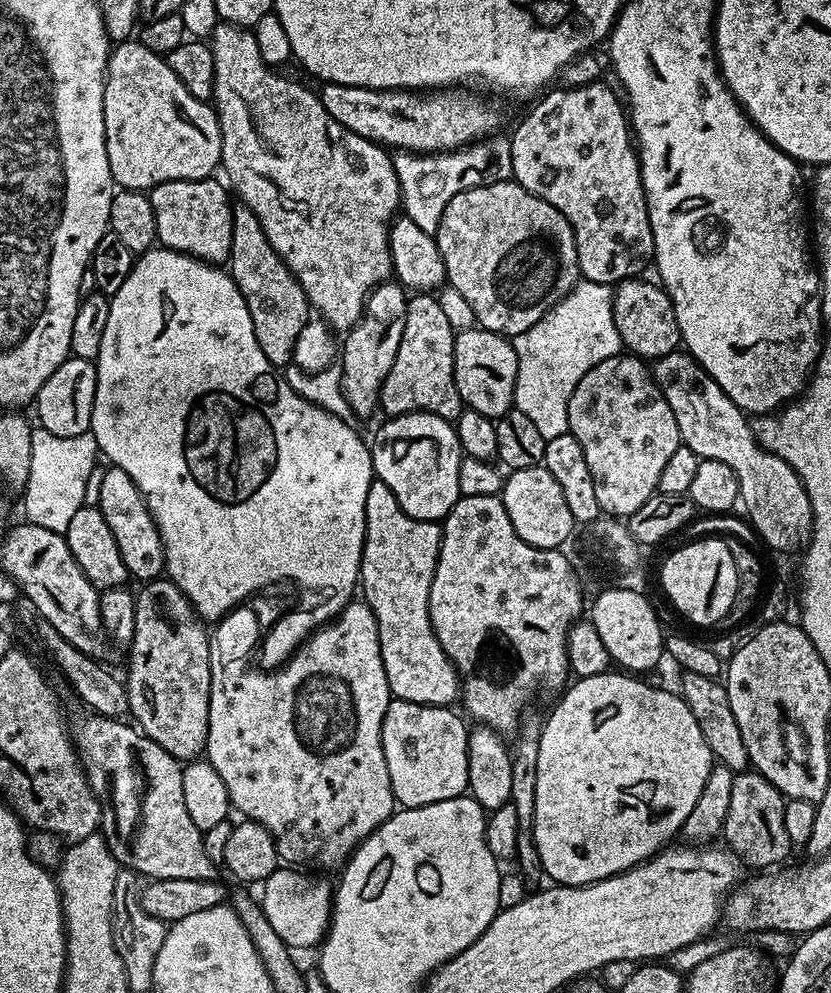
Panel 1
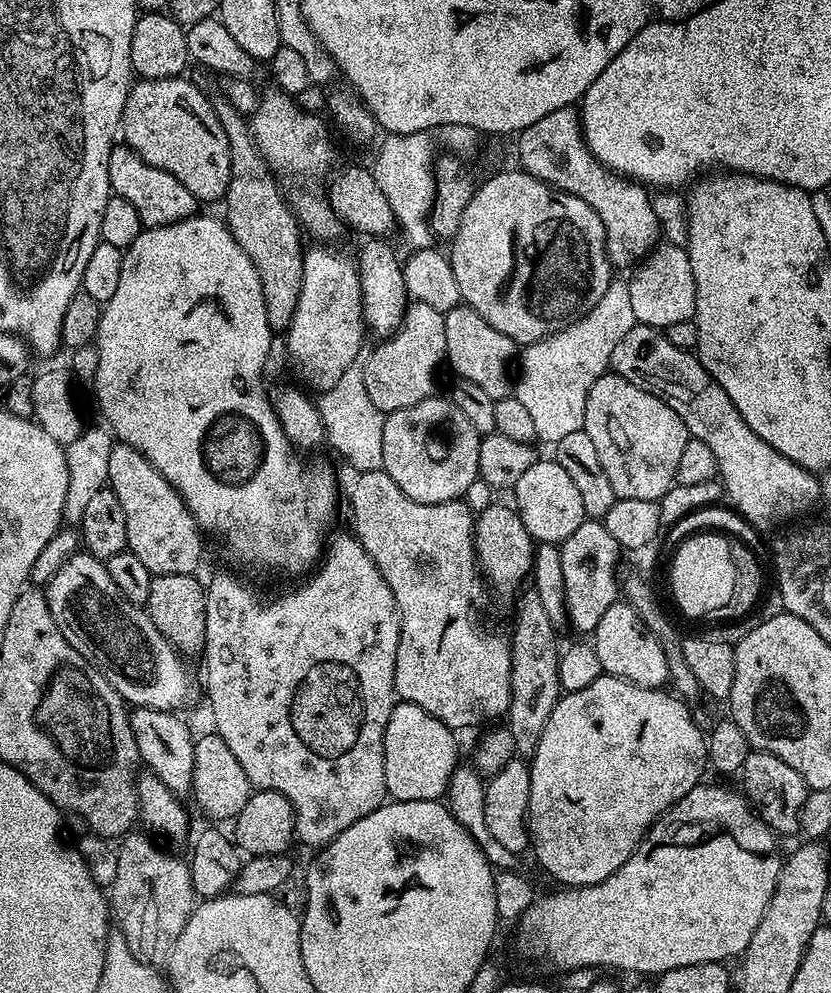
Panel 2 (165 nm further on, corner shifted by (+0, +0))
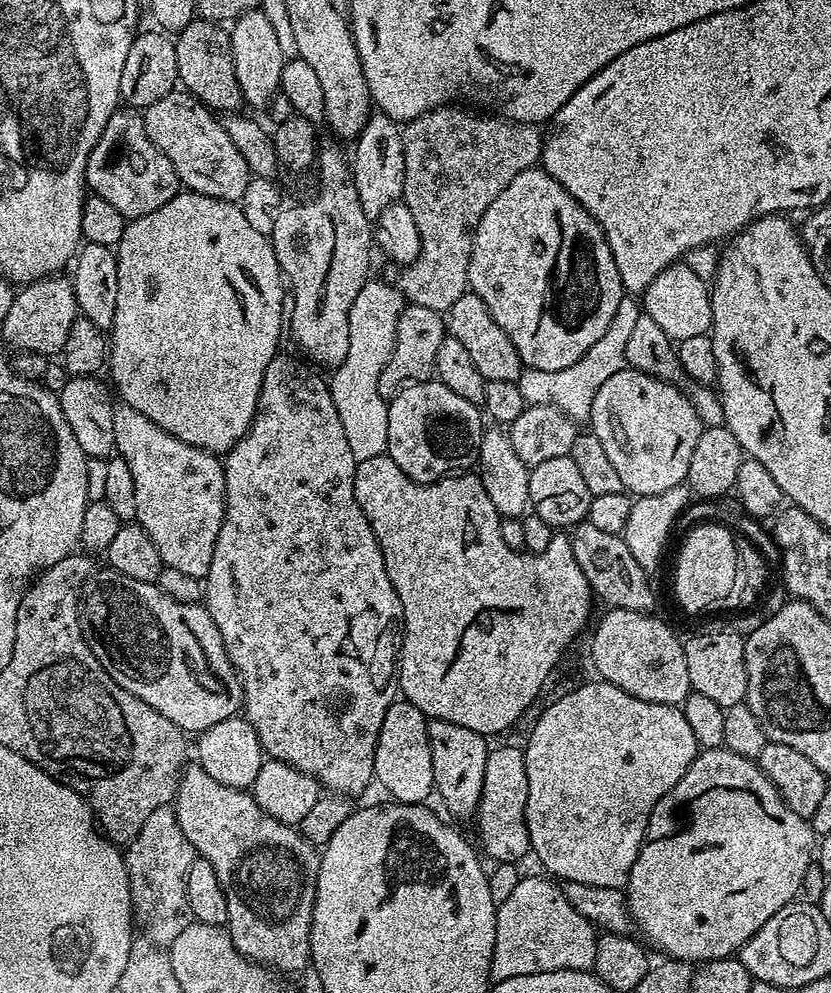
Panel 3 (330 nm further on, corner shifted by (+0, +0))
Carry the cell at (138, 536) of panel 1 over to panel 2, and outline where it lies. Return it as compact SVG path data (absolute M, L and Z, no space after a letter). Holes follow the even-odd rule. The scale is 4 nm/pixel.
M113 443L110 450L109 476L107 487L118 494L118 503L122 506L122 515L126 517L126 538L128 539L127 551L134 554L134 558L140 559L142 566L150 570L153 576L165 576L166 574L193 575L200 564L200 555L204 552L204 544L200 525L197 524L194 514L186 506L176 489L166 478L150 466L150 462L134 446L129 444Z

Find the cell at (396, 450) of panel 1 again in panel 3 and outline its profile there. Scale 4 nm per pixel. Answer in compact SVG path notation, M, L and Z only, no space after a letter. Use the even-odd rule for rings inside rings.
M435 378L419 380L418 383L404 388L388 400L388 435L387 455L394 458L398 470L419 484L435 484L444 476L459 474L471 469L480 458L480 443L486 431L486 420L477 405L466 402L459 394L454 394L450 386L441 384Z

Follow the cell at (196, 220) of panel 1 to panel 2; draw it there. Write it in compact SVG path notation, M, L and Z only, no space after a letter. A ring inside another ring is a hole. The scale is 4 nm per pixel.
M127 146L113 147L108 155L108 173L112 195L126 198L134 210L138 210L138 218L144 228L157 228L185 220L188 216L195 216L198 212L198 201L174 174L166 170L158 170L137 155Z

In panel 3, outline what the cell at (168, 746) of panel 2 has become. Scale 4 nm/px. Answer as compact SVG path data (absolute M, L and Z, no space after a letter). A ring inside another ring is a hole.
M196 762L189 763L181 771L174 807L178 826L182 826L182 834L186 834L197 857L210 862L214 874L218 874L222 894L226 894L226 927L237 950L247 960L276 974L307 969L312 958L310 930L321 849L311 844L300 833L299 827L270 818L270 814L254 802L251 791L222 786L222 782L210 778L210 774Z

